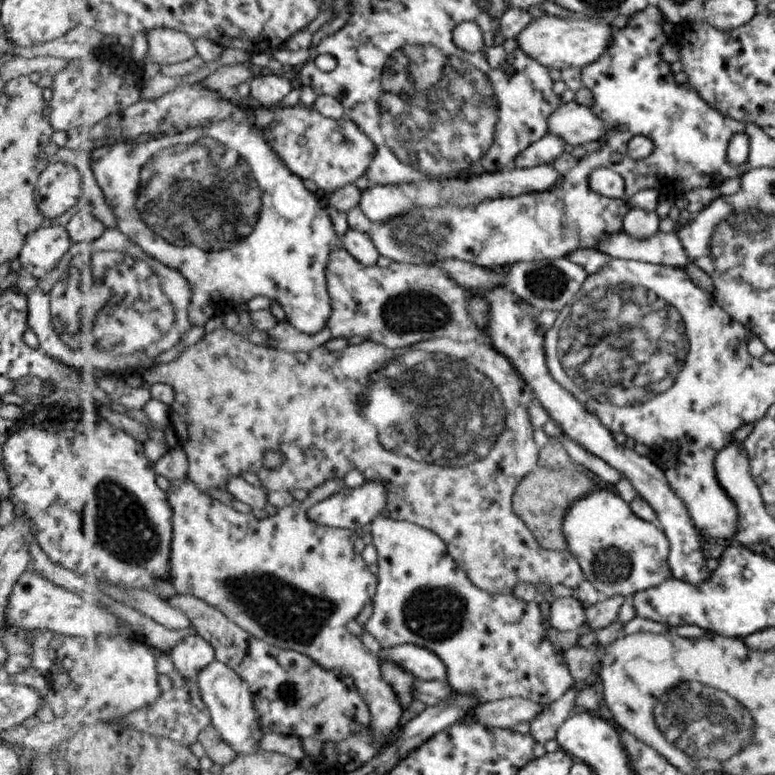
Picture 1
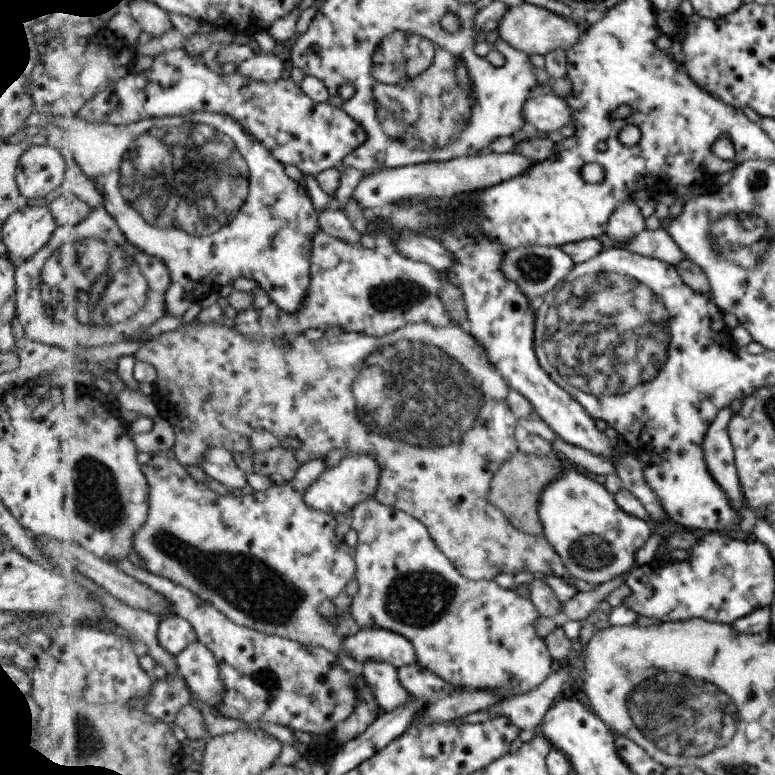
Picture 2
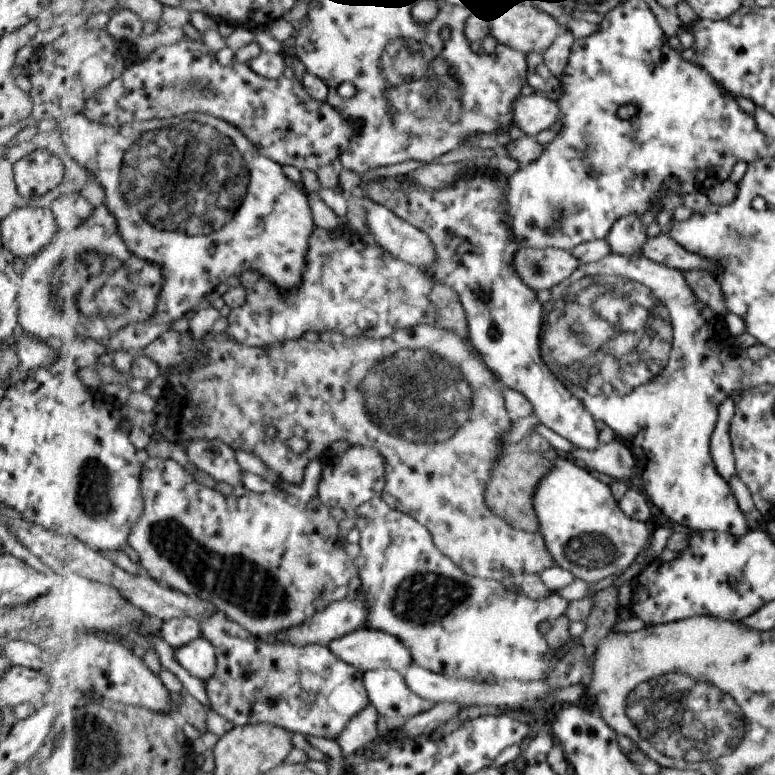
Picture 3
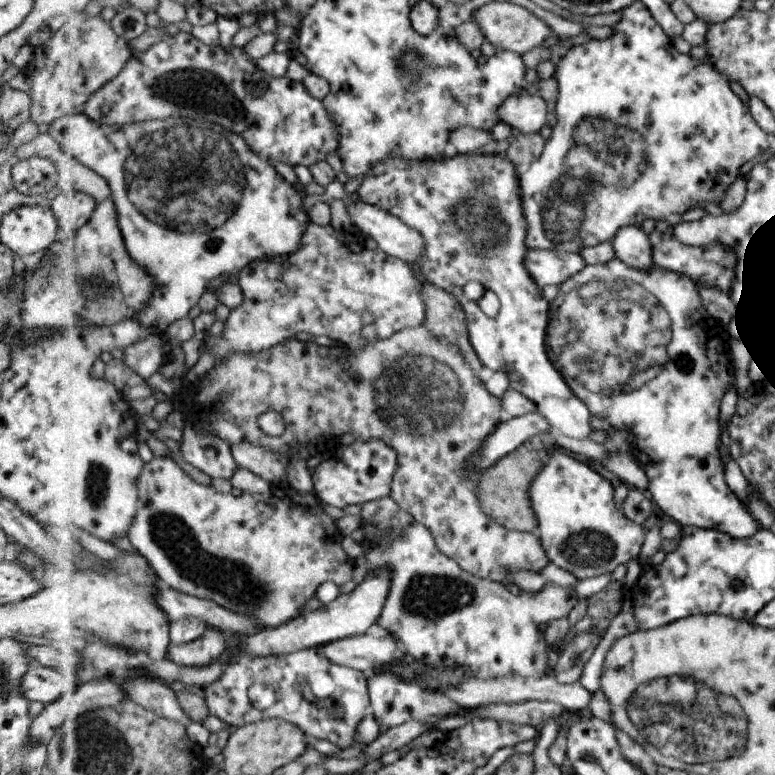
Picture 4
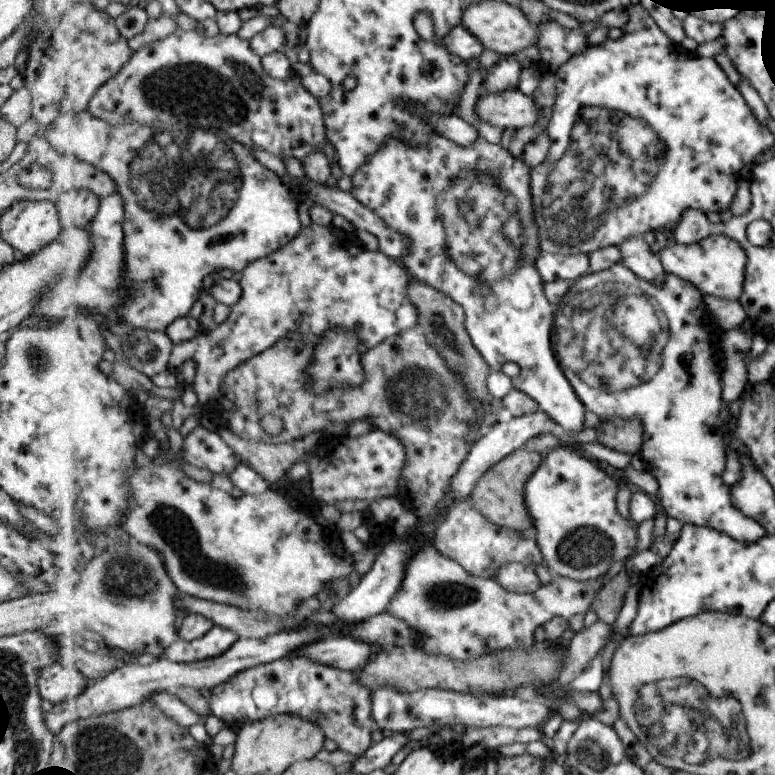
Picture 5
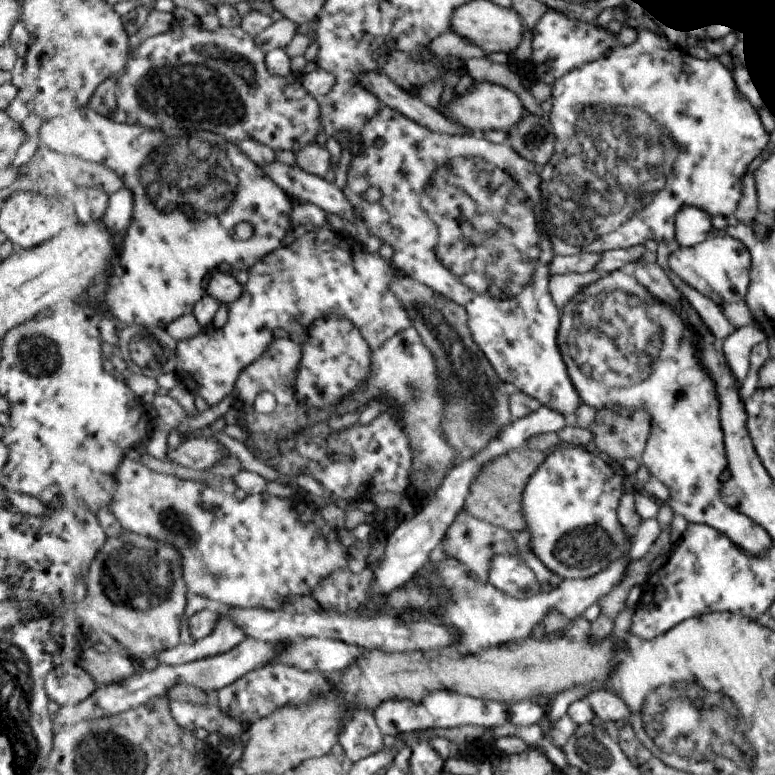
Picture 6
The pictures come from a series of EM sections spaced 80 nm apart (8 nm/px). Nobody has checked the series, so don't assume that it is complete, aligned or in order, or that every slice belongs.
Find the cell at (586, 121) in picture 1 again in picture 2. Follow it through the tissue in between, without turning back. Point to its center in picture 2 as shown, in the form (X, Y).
(547, 113)

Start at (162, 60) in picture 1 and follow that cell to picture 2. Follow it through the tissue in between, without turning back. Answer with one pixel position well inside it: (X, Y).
(152, 17)

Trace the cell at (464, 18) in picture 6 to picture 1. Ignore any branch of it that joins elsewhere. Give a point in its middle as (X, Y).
(560, 43)

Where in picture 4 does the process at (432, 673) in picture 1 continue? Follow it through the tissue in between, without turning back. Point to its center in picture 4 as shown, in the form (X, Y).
(378, 648)

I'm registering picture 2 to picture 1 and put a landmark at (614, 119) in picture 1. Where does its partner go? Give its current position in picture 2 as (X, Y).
(599, 107)

